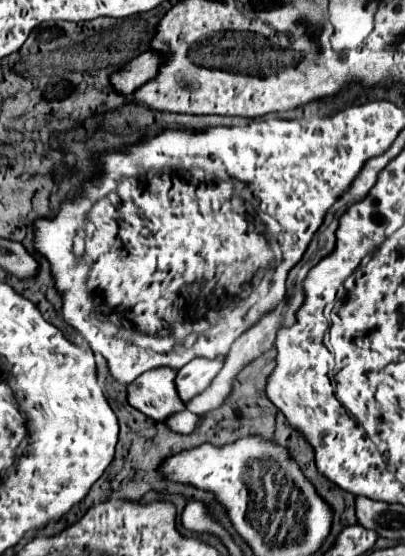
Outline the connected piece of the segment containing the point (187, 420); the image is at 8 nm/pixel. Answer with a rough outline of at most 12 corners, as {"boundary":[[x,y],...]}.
{"boundary":[[191,411],[171,415],[165,423],[171,431],[189,435],[199,427],[199,417]]}

